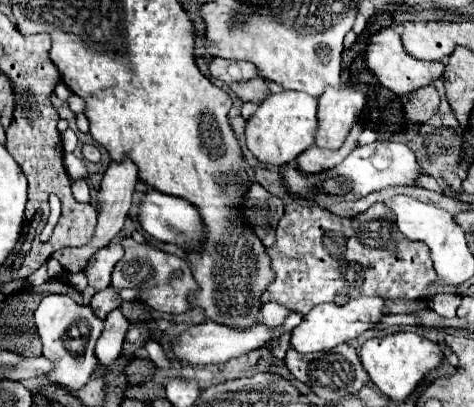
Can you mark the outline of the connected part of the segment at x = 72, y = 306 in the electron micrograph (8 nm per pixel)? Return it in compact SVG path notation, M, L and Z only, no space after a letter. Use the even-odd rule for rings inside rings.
M51 294L45 296L39 308L35 310L35 326L43 342L43 356L47 356L57 364L55 370L47 374L49 380L67 386L69 390L83 388L97 368L97 358L93 348L103 330L103 320L95 316L91 306L77 304L73 298L63 294Z

